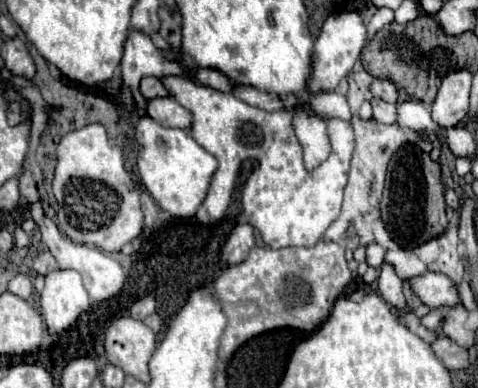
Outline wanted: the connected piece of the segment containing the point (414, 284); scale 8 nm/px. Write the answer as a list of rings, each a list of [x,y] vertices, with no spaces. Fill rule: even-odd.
[[[426,271],[418,277],[406,279],[412,293],[430,309],[438,309],[442,305],[454,307],[460,301],[460,295],[456,293],[456,287],[452,287],[452,281],[446,275]]]

